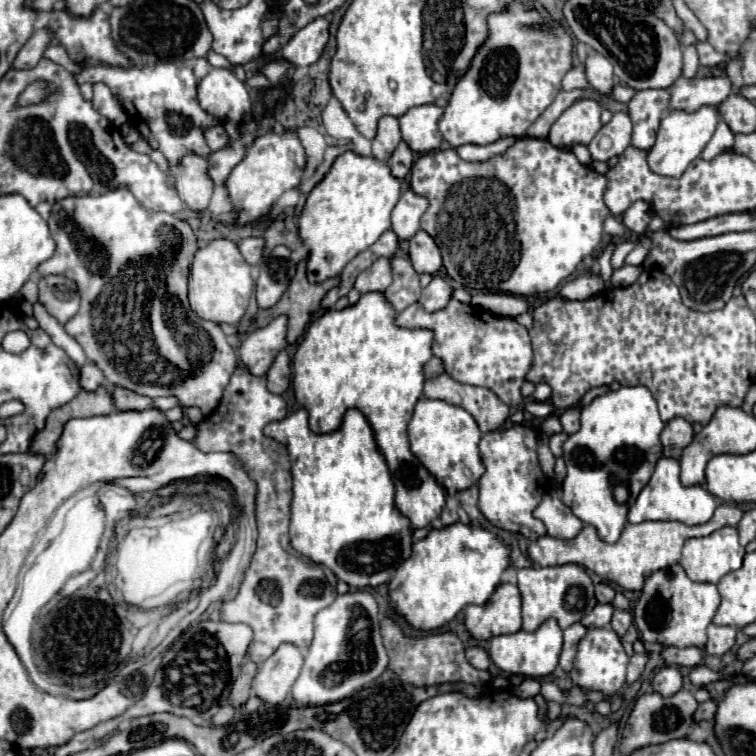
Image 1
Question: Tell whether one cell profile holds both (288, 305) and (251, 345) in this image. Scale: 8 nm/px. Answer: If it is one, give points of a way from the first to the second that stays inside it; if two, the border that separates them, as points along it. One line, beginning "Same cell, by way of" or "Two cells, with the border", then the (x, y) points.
Two cells, with the border (252, 329), (258, 329), (267, 326), (274, 318), (284, 315), (287, 318), (286, 340), (287, 345), (289, 347)

